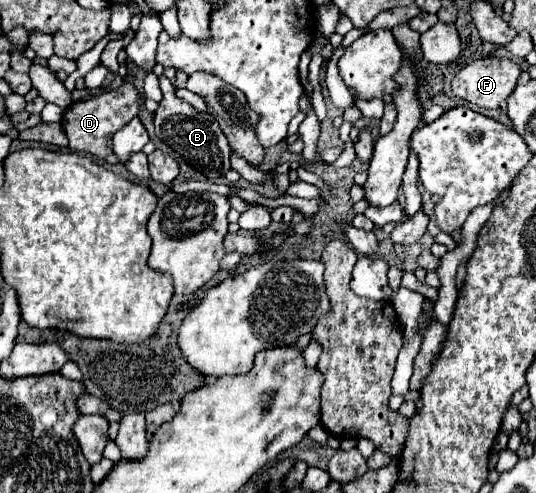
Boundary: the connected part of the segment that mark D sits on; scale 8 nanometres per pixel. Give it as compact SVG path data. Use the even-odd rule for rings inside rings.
M121 84L117 90L107 92L99 98L87 100L87 102L73 102L65 114L63 114L63 130L69 138L69 148L73 152L89 152L109 164L117 164L117 156L113 154L111 138L117 130L121 130L125 124L129 124L139 112L139 96L137 88L131 84Z

